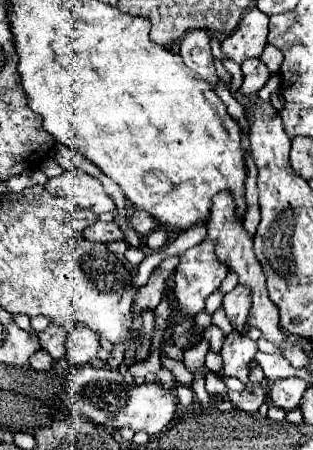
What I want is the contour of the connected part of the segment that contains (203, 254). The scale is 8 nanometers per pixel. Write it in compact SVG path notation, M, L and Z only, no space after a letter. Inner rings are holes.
M204 240L192 248L188 248L184 254L180 254L180 264L174 272L174 298L180 306L180 310L188 316L196 316L204 310L206 298L218 290L222 280L226 278L228 268L218 262L214 254L214 244L210 240Z

